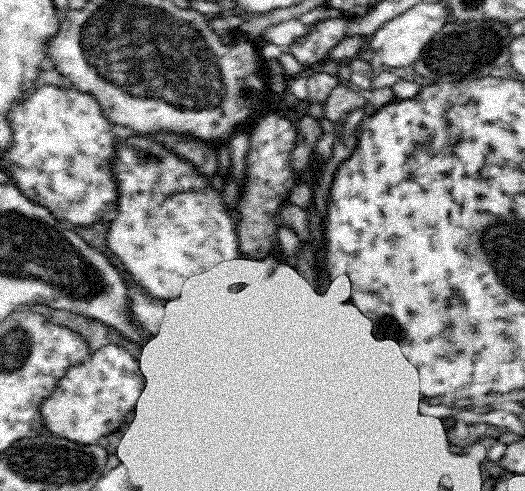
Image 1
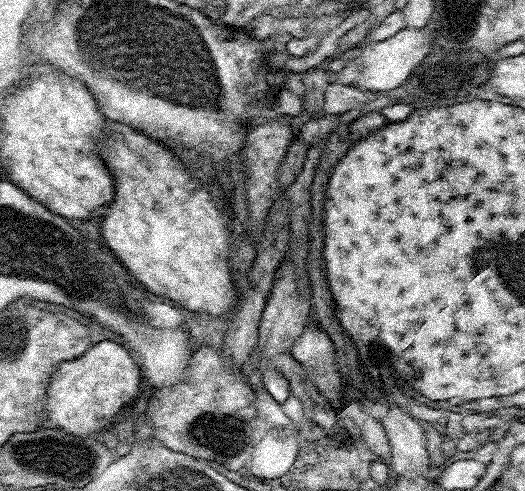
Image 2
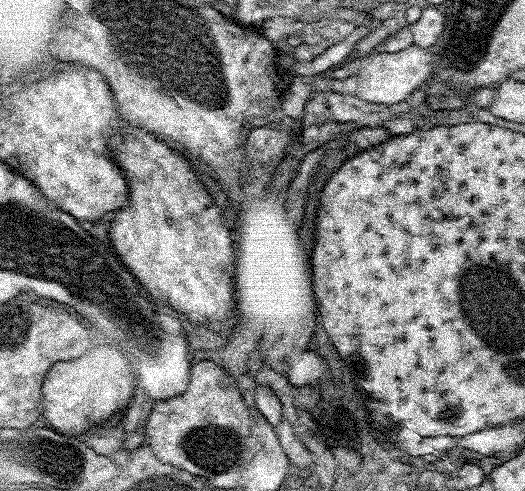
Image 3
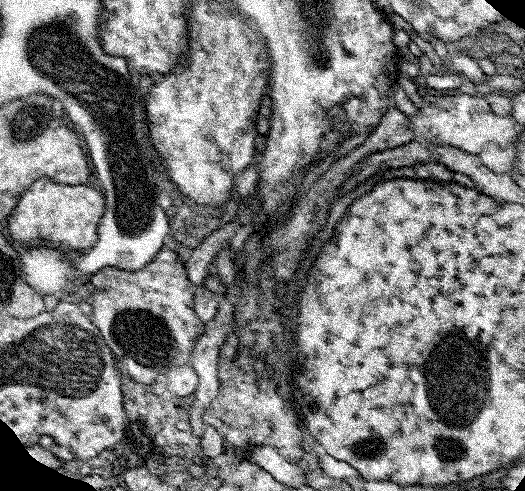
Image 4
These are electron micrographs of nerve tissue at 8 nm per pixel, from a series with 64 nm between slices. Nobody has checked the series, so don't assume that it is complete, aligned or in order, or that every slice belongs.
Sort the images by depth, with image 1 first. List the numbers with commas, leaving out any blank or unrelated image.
1, 2, 3, 4

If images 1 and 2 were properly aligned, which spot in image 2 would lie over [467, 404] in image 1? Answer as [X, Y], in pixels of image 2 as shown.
[471, 409]

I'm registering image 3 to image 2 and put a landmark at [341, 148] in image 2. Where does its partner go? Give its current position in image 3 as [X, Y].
[339, 156]

